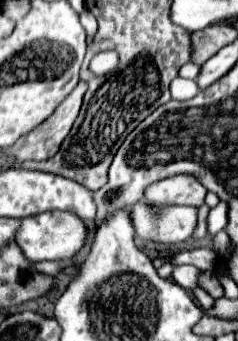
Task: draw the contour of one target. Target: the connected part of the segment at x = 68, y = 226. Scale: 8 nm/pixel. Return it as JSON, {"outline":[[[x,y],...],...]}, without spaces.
{"outline":[[[42,212],[36,216],[28,216],[20,220],[20,228],[16,230],[16,244],[20,246],[22,254],[30,262],[40,260],[68,260],[72,258],[86,240],[86,226],[78,216],[72,216],[72,212]]]}

